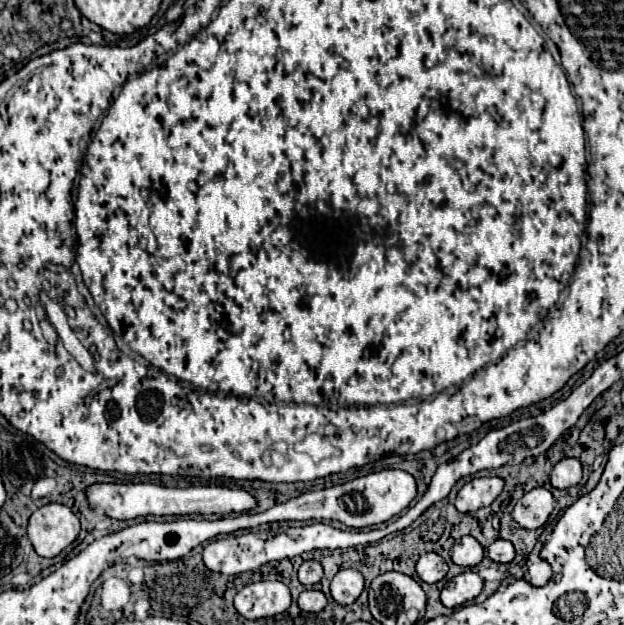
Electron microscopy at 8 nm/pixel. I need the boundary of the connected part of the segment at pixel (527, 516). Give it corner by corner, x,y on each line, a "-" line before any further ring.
535,487
517,501
511,515
523,529
539,529
545,525
551,511
553,511
551,491
545,487

